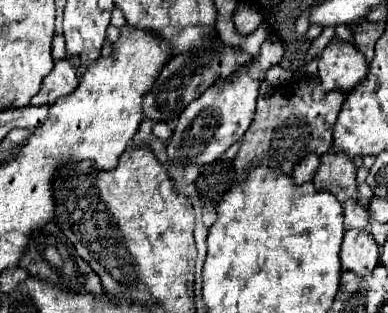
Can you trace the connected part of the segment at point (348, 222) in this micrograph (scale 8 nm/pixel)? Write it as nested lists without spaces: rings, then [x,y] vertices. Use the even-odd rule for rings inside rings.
[[[358,202],[344,204],[344,230],[366,230],[368,228],[368,212]]]

